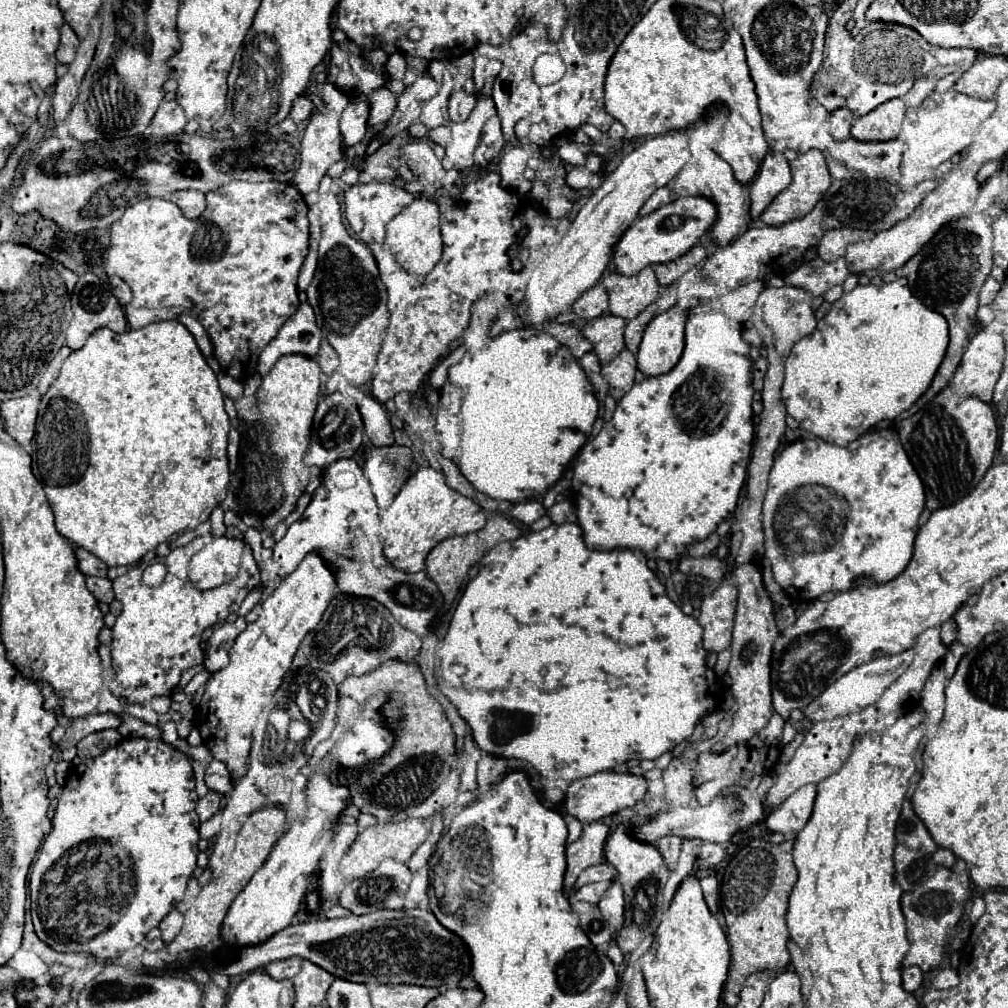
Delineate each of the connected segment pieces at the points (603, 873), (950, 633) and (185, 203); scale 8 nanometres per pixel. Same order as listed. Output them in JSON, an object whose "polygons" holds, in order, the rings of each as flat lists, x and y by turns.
{"polygons":[[[599,863,599,865,591,865,591,867,587,867,579,877,577,877,577,881,573,883,573,891,577,891,579,887,583,887,583,885,587,885,587,883,595,883,595,881,611,881,613,879,613,869,609,867,609,865,605,865,605,863]],[[949,619,941,625,941,643,943,647,949,647,955,639,957,639,957,629,955,629,955,623]],[[175,191,169,199,177,203,187,219,197,219,205,211,205,193,201,191]]]}

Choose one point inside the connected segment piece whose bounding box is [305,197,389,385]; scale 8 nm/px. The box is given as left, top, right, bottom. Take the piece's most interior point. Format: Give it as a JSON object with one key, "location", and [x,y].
{"location":[349,300]}

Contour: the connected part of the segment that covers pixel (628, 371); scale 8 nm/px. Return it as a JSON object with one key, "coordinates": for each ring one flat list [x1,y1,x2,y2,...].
{"coordinates":[[627,347,615,359,603,365,603,375,609,381,611,395,615,399,621,399,633,387,635,373,637,373,637,359]]}

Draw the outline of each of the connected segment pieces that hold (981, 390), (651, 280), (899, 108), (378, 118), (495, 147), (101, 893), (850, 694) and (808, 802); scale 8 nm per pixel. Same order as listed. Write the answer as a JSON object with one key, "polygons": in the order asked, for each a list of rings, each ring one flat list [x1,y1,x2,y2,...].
{"polygons":[[[985,327,977,329,975,335,971,337,971,341,967,343,961,363,957,365,957,371,953,375,951,387,955,389,957,395,967,397,967,395,979,395,983,401,991,401,991,393,993,387,1001,375,1003,369,1003,357,1005,357,1005,343,1003,343,1003,335,1001,333,993,333]],[[651,265,633,277,609,273,603,283,609,293,609,311,625,319,637,317,649,303,655,303,661,293,661,283]],[[889,99,875,107,873,111,855,117,851,125,851,135,865,141,879,141,897,137,901,131,901,121,907,111,903,99]],[[387,87,373,91,367,95,367,105,369,105,369,119,367,119,367,131,383,125,395,107,395,93,391,93]],[[495,115,485,123,483,133,481,133,481,141,475,147,475,153,473,153,475,165,485,167,493,157,497,157,501,153,503,145,505,145,505,139,501,133,501,121,499,121,499,115]],[[125,739,117,747,111,747,105,751,105,755,99,755,97,759,85,759,79,765,71,765,63,791,57,799,55,805,55,815,51,819,51,831,47,833,37,859,31,865,29,873,29,899,31,899,31,921,35,927,35,935,53,951,61,953,89,953,95,959,119,959,127,949,133,949,143,943,147,933,157,927,167,913,175,907,177,901,183,899,187,881,197,865,197,841,199,841,199,831,197,831,197,813,195,813,195,779,191,771,191,763,187,755,179,753,171,745,165,745,161,739]],[[909,647,901,653,895,653,895,655,881,655,873,661,869,661,869,663,857,665,855,669,851,669,849,673,839,677,833,685,829,685,813,703,809,703,803,709,805,719,809,719,811,723,813,721,823,721,823,719,839,719,839,717,845,717,849,713,857,713,857,711,865,709,867,705,875,703,881,697,885,687,891,685,907,669,907,665,911,661,913,661,913,647]],[[805,785,797,789,791,797,787,797,781,805,773,809,773,813,765,819,765,829,769,833,799,831,811,815,813,799,815,799,815,785]]]}

